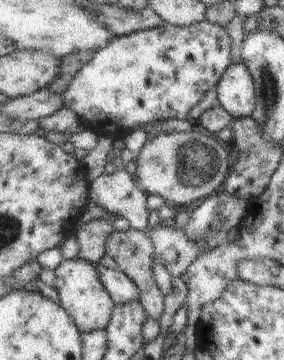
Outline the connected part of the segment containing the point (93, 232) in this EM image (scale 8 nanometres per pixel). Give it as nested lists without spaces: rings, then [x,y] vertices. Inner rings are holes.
[[[102,219],[88,223],[79,222],[73,233],[80,246],[78,256],[90,264],[100,264],[107,253],[106,240],[115,230],[112,222]]]

